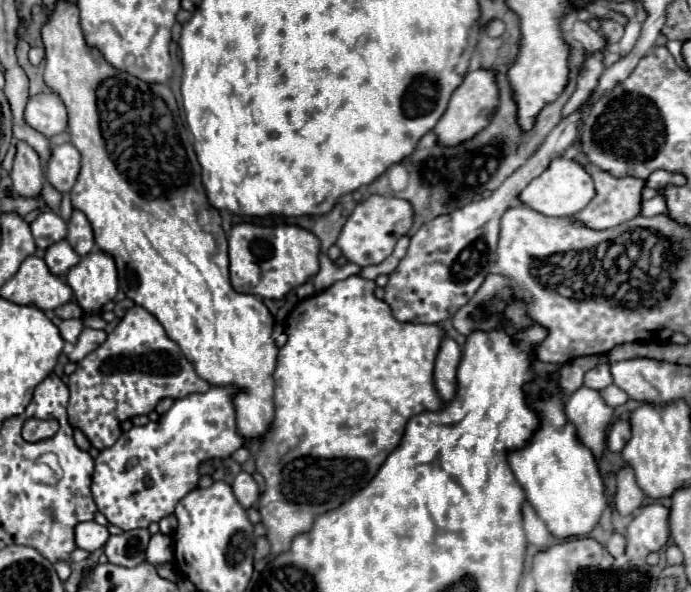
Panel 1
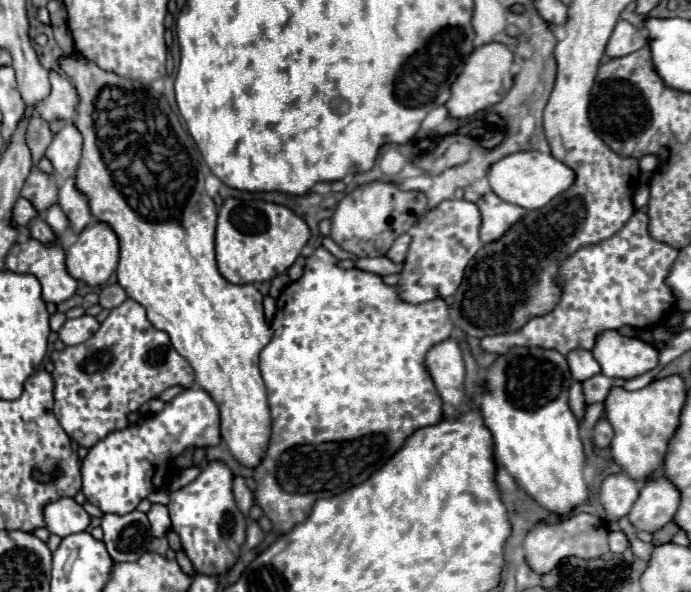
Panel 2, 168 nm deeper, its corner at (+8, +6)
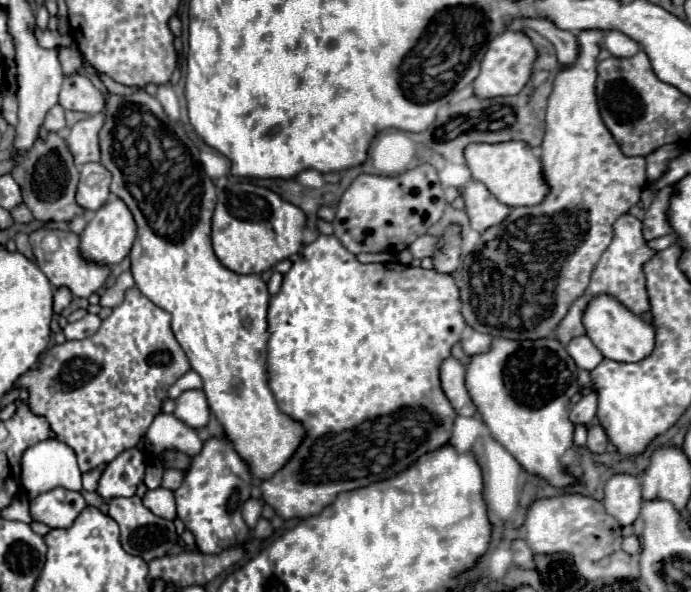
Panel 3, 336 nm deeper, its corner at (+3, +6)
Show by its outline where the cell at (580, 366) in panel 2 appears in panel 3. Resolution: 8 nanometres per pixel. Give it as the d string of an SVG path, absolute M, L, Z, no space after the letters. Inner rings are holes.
M578 336L570 340L570 344L566 344L566 350L570 352L576 366L584 370L592 370L602 362L602 352L594 346L594 342L588 336Z

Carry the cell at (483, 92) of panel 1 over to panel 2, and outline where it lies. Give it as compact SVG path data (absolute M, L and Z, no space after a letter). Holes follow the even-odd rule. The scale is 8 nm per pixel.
M485 44L481 48L477 48L469 60L465 62L465 68L461 72L461 76L457 76L457 80L453 82L451 88L451 98L447 100L445 108L449 112L451 118L459 120L459 118L469 118L493 104L497 104L499 100L505 98L505 94L509 92L511 84L513 84L513 76L509 74L513 62L513 54L507 46L503 44Z

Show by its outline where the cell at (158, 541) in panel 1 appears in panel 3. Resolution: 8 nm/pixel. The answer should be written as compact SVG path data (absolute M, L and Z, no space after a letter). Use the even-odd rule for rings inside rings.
M154 488L154 490L146 490L144 498L142 498L144 506L148 510L152 510L156 516L166 518L166 520L174 520L176 518L176 504L174 504L174 494L166 488Z

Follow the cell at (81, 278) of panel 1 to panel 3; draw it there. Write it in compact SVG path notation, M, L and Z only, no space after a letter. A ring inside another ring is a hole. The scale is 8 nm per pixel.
M110 196L110 200L90 216L90 222L86 226L86 230L82 232L82 244L80 250L88 260L100 262L100 264L118 264L122 262L134 242L136 236L136 224L132 218L130 208L126 208L126 204L122 200L118 200L116 196Z

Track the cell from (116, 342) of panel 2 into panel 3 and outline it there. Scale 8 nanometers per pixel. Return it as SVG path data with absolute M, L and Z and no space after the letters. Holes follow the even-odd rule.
M134 286L126 290L122 304L102 320L96 334L78 342L52 346L36 368L30 368L16 380L16 386L28 390L26 402L30 412L46 418L54 436L76 452L78 466L84 474L100 464L108 464L124 450L136 448L154 416L160 412L162 402L168 398L168 388L188 370L190 362L172 334L170 314L158 308Z

